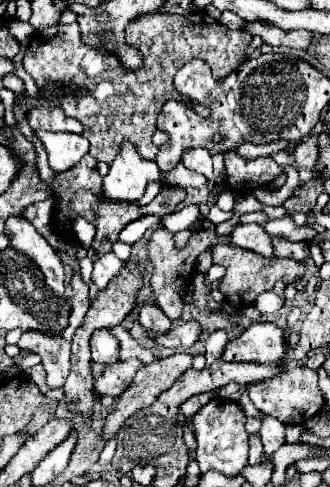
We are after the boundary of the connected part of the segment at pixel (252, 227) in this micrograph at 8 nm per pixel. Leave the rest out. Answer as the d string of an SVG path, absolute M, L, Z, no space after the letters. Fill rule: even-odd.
M243 224L237 226L231 234L231 240L235 246L257 252L265 258L273 258L273 244L271 244L271 236L259 226L259 224Z

